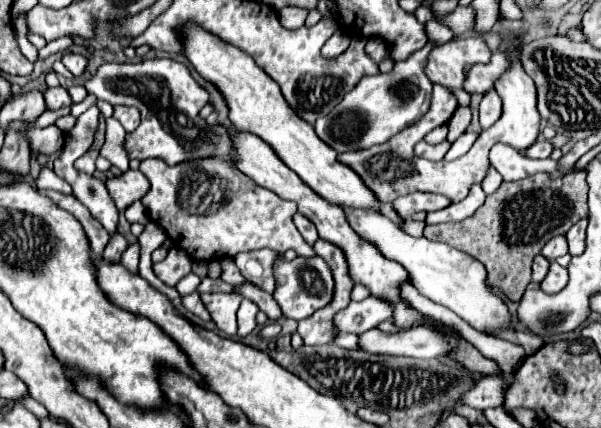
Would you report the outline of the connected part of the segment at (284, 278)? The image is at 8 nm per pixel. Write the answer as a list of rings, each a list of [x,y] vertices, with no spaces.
[[[316,256],[316,258],[296,258],[292,262],[288,260],[278,260],[276,262],[276,292],[274,298],[278,306],[282,308],[282,314],[292,320],[304,320],[312,316],[312,312],[328,306],[332,302],[332,290],[334,290],[334,280],[332,280],[332,270],[328,264]]]

